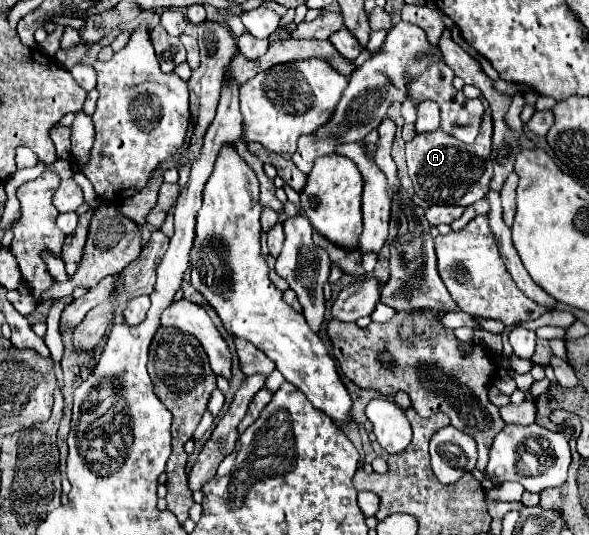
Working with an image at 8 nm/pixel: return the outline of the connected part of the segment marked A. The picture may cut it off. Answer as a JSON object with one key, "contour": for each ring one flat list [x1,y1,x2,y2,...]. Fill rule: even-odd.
{"contour":[[484,114,480,132,474,144,458,142,454,136,444,130,416,134,410,142,406,142,406,162,416,194,430,206,436,204,458,204,462,208,474,204,476,200,486,196,490,178,492,178,492,118]]}

